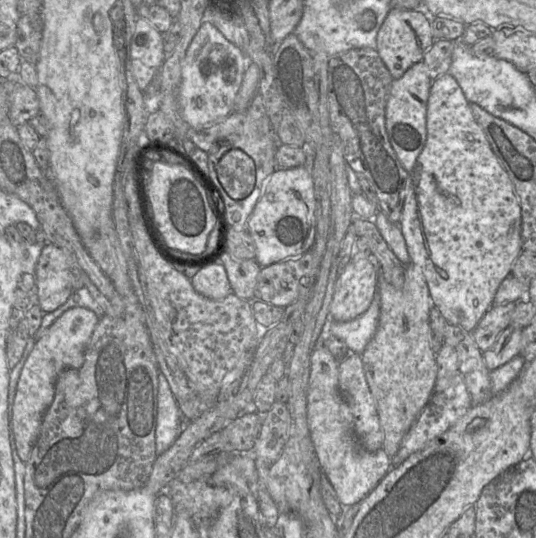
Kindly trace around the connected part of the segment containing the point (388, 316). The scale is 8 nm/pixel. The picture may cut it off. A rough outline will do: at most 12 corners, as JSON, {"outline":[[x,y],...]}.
{"outline":[[405,266],[380,275],[361,356],[393,458],[435,387],[433,305]]}

